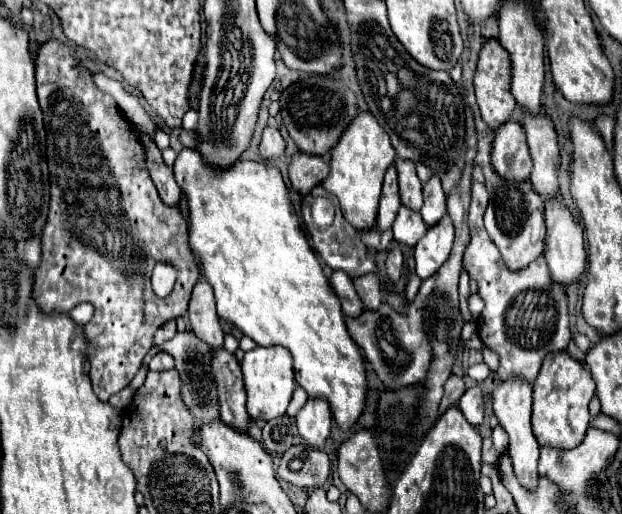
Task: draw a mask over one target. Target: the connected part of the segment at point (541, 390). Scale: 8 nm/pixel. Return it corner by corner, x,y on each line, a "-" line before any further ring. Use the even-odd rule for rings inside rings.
551,352
545,356
543,366
539,370
539,376
533,382
533,432
535,438
539,440
539,444
551,444
555,448
575,448
575,444
579,444
579,440
583,440
587,428
589,428
589,402
595,394
595,382
589,374
589,370
585,370
583,364
579,364
577,360
573,360
567,352

